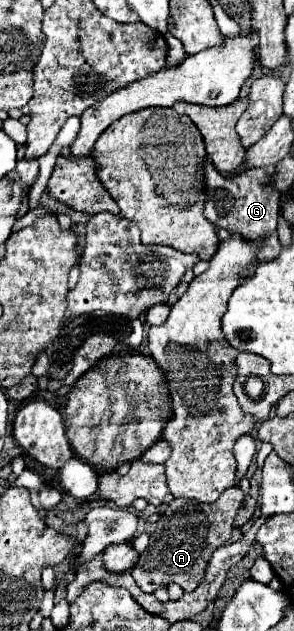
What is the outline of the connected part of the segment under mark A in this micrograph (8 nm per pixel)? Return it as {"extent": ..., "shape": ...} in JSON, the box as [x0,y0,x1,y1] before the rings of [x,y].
{"extent":[131,487,243,593],"shape":[[[231,487],[221,493],[221,497],[207,505],[191,499],[173,499],[167,511],[157,521],[155,531],[151,533],[151,543],[141,553],[139,563],[131,569],[133,579],[145,593],[155,593],[159,587],[169,587],[177,583],[185,591],[195,591],[197,585],[205,577],[207,563],[213,551],[225,545],[233,531],[233,521],[243,505],[243,491],[239,487]]]}

